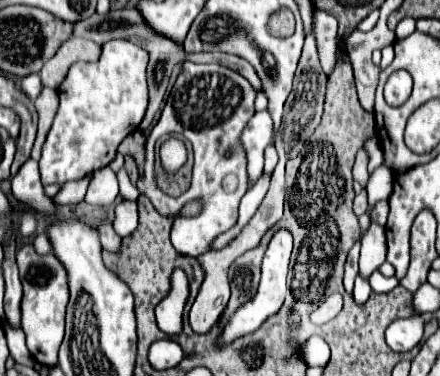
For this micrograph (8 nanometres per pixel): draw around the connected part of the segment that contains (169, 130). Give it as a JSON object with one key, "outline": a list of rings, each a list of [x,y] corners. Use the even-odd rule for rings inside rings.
{"outline":[[[184,62],[182,72],[166,100],[162,116],[148,136],[144,176],[138,180],[136,186],[142,194],[150,198],[160,214],[174,218],[170,240],[172,246],[184,256],[206,254],[208,250],[212,250],[212,242],[238,222],[238,204],[248,190],[246,150],[242,150],[240,134],[246,128],[246,122],[254,116],[254,100],[256,90],[238,72],[220,64]],[[164,134],[182,134],[192,142],[194,148],[192,184],[178,198],[164,194],[156,184],[154,144]],[[226,152],[230,152],[230,158],[224,156]],[[196,198],[204,200],[202,212],[196,218],[180,218],[180,208]]]}

